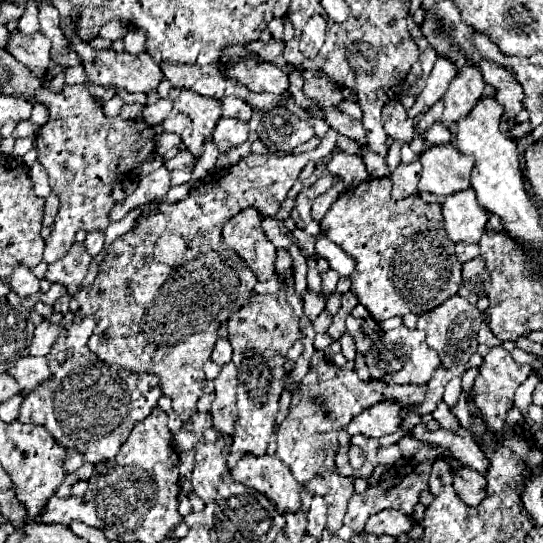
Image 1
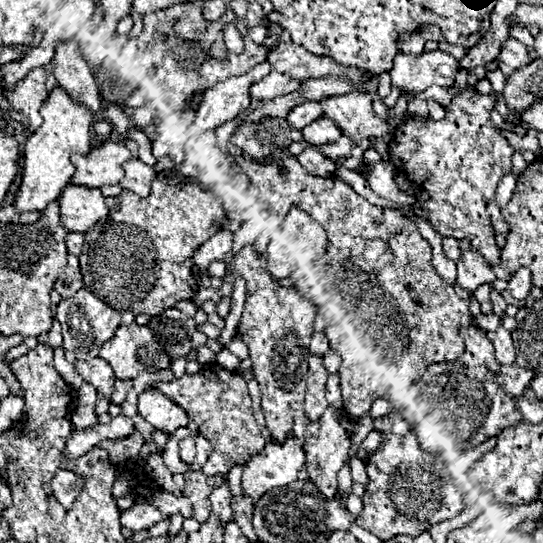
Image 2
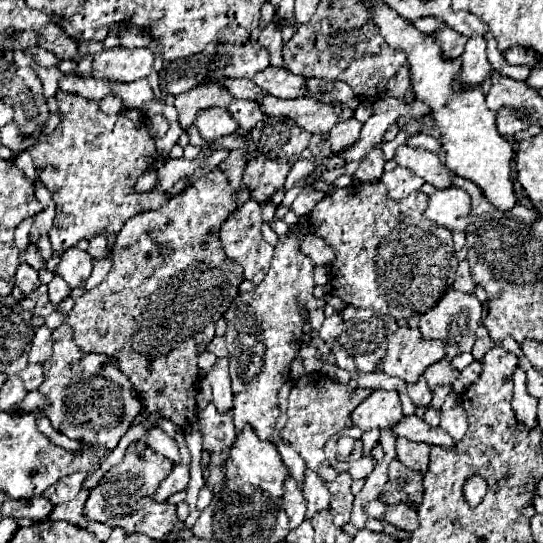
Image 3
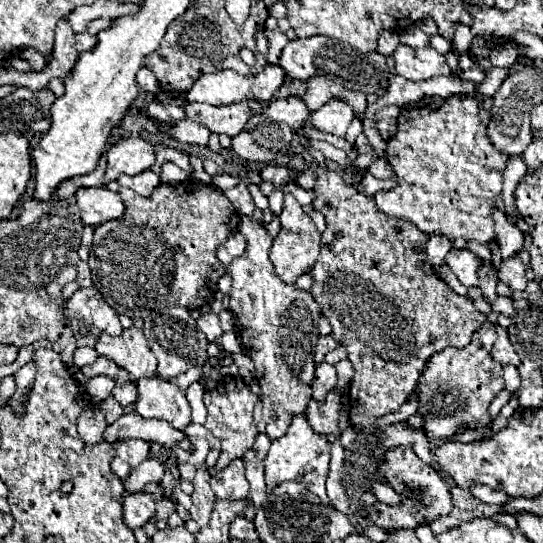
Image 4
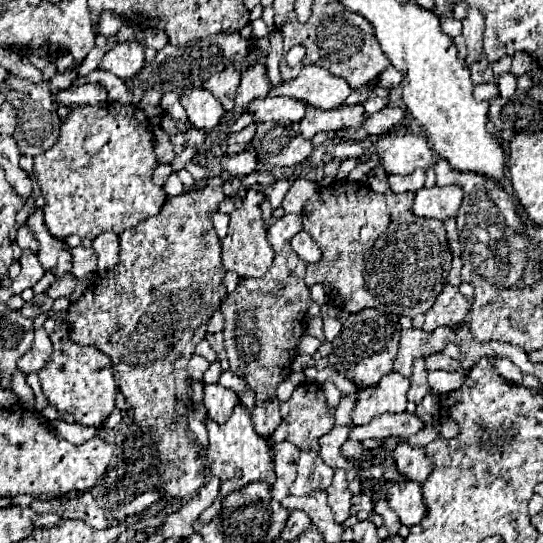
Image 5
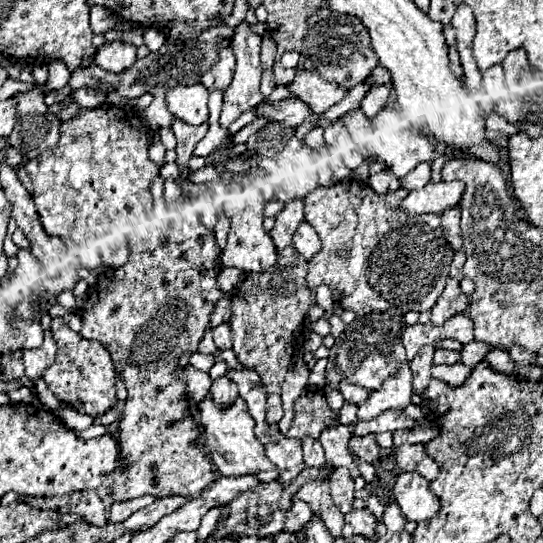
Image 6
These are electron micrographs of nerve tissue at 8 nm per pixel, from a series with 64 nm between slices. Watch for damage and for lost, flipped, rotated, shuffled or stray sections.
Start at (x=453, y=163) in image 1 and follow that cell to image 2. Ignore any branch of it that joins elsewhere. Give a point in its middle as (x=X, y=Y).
(x=103, y=166)

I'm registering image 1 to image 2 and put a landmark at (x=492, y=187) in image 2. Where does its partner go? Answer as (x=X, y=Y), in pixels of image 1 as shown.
(x=53, y=183)

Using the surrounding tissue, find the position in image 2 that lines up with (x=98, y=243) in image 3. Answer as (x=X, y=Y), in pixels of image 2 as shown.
(x=447, y=247)

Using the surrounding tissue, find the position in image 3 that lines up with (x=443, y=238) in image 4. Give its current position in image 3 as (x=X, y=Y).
(x=99, y=238)

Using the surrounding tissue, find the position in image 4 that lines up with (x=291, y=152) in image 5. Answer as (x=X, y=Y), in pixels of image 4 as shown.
(x=251, y=152)

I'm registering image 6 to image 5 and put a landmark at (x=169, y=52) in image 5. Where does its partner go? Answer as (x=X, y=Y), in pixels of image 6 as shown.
(x=164, y=54)

